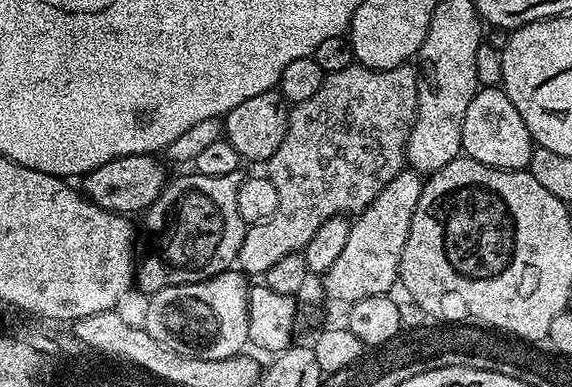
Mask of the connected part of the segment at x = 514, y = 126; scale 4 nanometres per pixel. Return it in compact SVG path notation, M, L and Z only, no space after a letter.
M478 87L471 98L471 106L467 106L467 115L463 117L462 153L492 168L525 170L534 147L533 135L527 130L519 110L515 110L511 98L507 98L505 89Z

